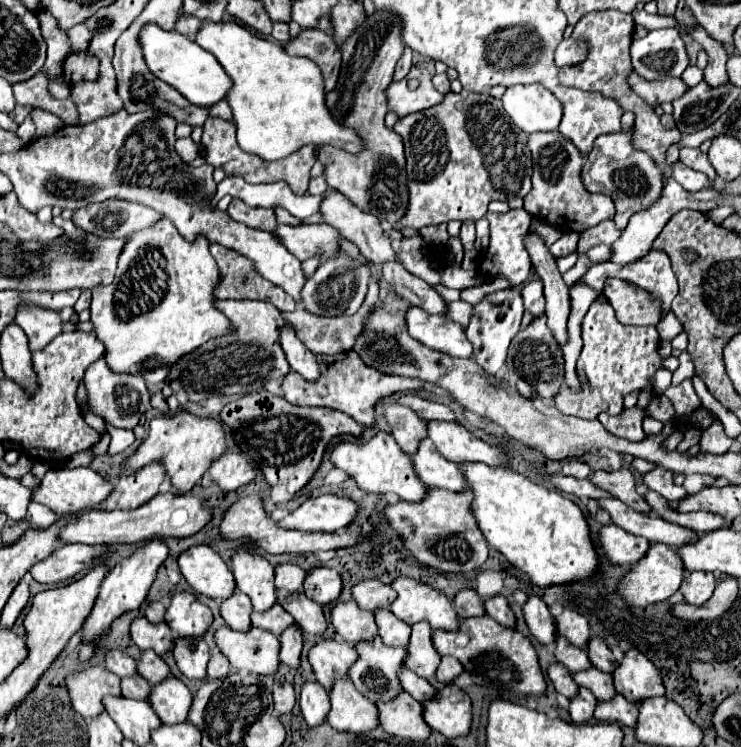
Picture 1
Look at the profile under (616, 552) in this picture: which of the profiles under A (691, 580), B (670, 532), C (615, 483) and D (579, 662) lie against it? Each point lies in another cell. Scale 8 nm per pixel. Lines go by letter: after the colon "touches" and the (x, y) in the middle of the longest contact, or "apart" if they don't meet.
A: apart
B: touches (631, 532)
C: apart
D: apart

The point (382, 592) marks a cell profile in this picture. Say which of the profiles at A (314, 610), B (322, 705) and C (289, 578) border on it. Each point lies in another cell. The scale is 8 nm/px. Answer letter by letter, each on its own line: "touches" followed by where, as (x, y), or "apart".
A: apart
B: apart
C: apart

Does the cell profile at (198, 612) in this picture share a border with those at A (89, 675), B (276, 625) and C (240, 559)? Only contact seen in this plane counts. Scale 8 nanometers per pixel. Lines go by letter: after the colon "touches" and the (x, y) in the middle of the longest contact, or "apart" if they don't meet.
A: apart
B: apart
C: apart

